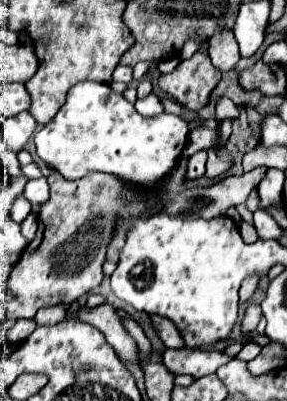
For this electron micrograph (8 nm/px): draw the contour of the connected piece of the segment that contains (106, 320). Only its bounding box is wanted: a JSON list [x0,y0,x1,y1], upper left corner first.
[78,305,138,363]

